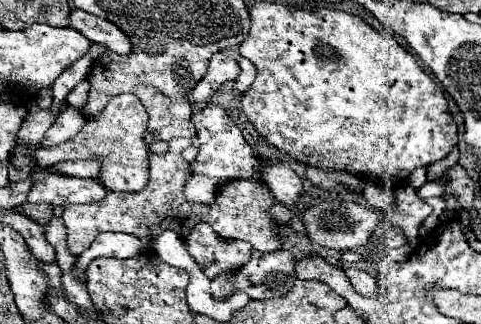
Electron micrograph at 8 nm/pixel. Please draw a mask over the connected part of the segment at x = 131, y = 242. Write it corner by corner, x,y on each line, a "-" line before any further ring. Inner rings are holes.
101,233
95,237
95,241
91,243
91,247
87,249
87,253
81,253
77,259
77,271
79,275
85,273
87,265
97,259
97,257
117,257
117,259
127,259
127,257
135,257
137,253
145,251
147,243
139,241
137,237
125,235
125,233

